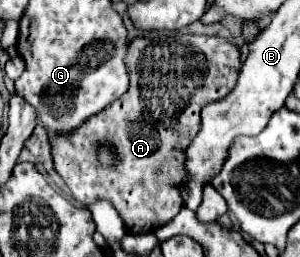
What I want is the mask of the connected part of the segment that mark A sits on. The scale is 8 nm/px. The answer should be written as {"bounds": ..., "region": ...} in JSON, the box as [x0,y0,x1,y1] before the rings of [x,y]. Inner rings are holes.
{"bounds":[51,32,241,234],"region":[[[155,32],[129,42],[127,68],[131,72],[129,90],[115,104],[87,120],[71,140],[51,140],[51,144],[55,170],[79,203],[88,206],[93,199],[107,198],[119,212],[127,232],[145,234],[171,222],[183,208],[179,192],[171,188],[171,180],[179,180],[179,152],[187,148],[199,128],[199,110],[231,92],[241,62],[237,46],[223,38]],[[101,142],[111,142],[115,148],[115,162],[109,168],[103,168],[99,160]]]}

